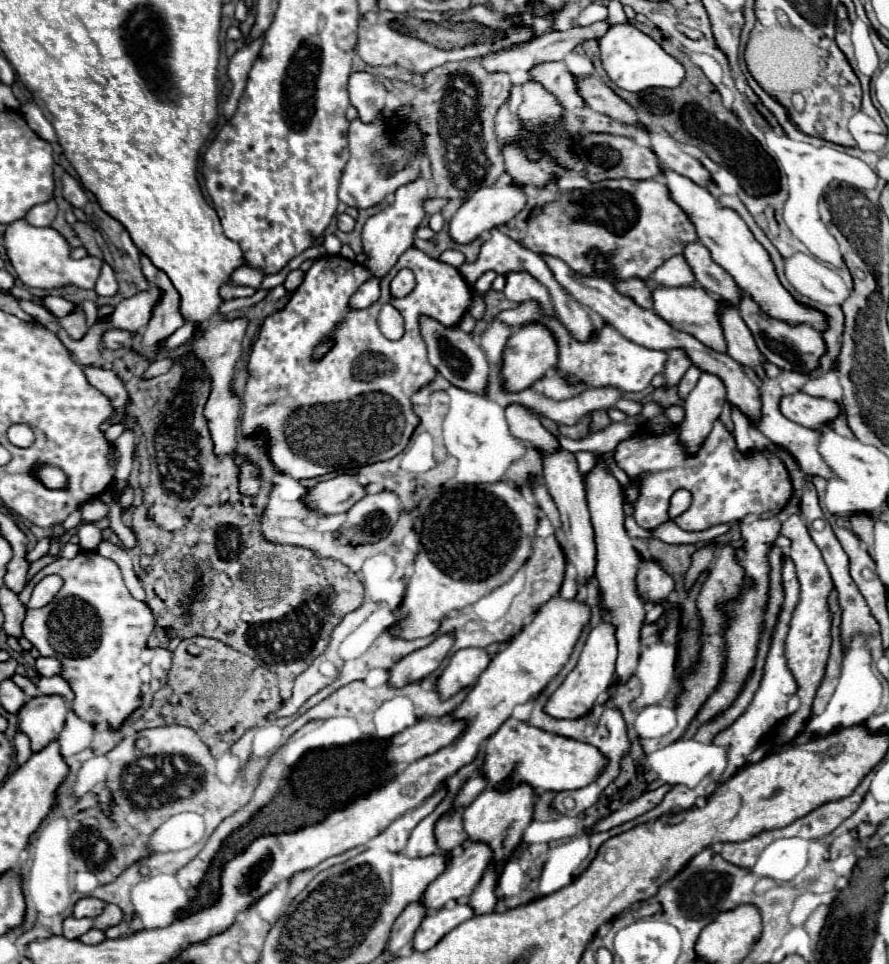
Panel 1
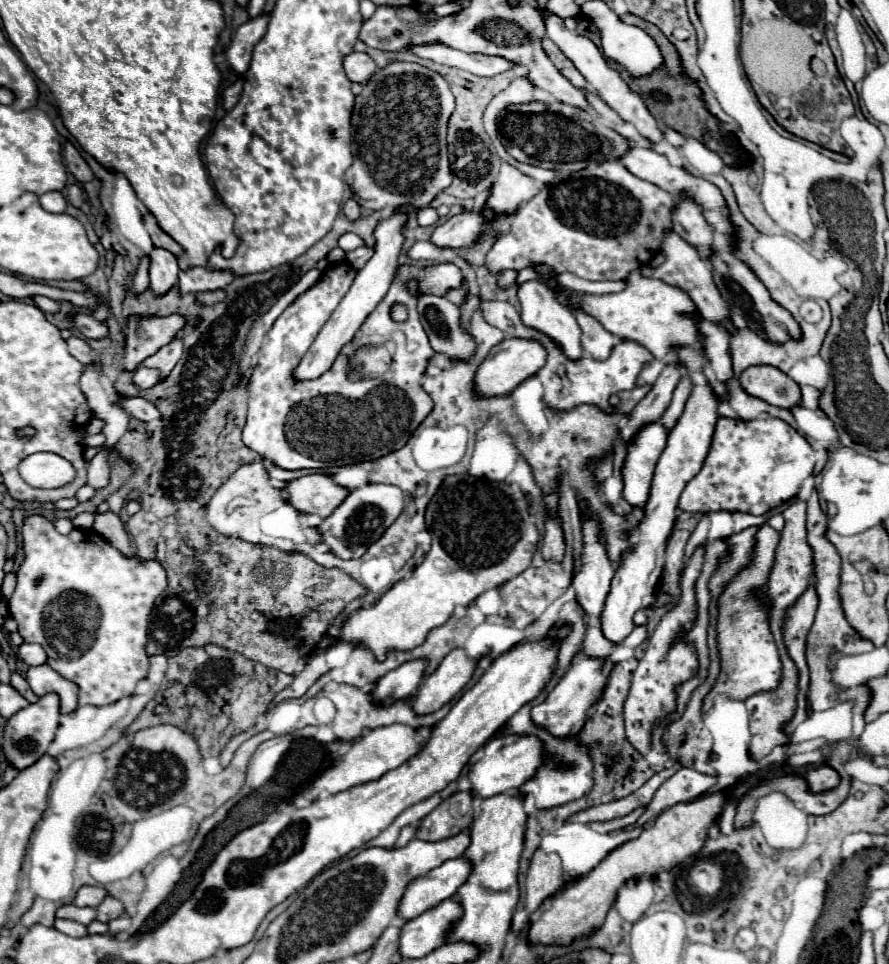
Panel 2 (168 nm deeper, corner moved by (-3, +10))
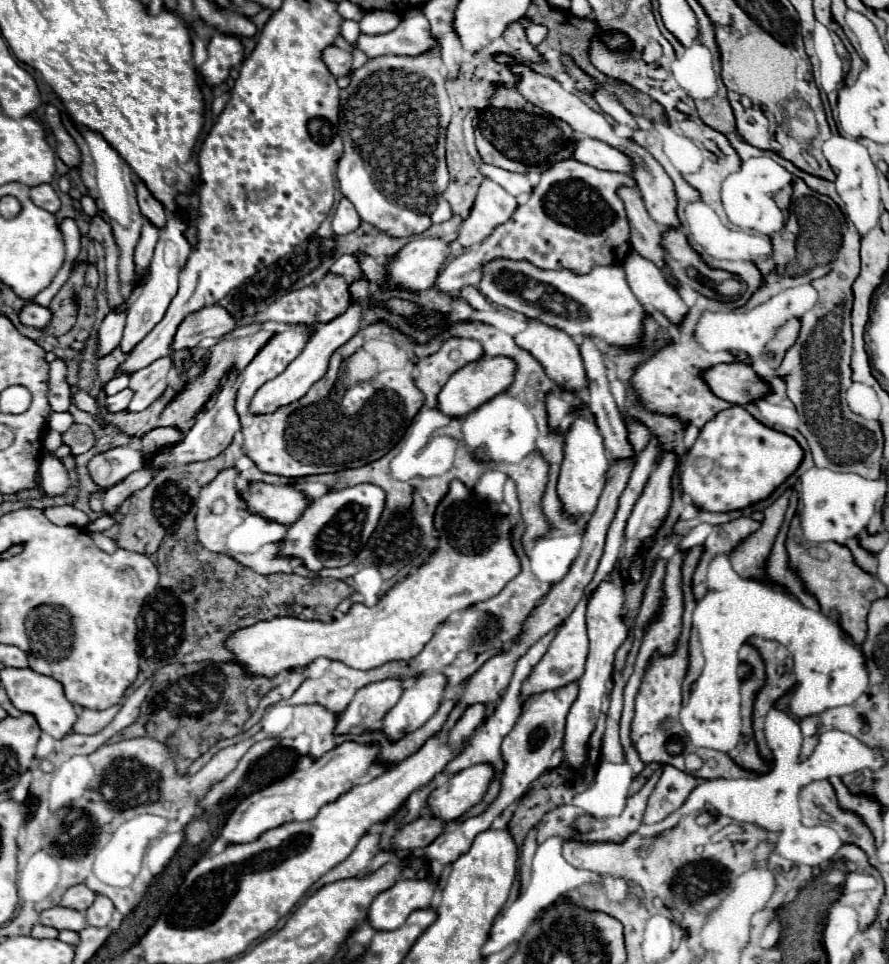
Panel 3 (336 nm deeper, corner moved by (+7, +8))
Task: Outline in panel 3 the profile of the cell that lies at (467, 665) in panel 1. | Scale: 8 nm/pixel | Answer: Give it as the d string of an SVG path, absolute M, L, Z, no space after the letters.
M426 673L418 677L412 687L404 689L400 701L386 713L380 731L386 733L390 741L398 741L398 737L422 727L436 713L444 689L446 677L442 673Z

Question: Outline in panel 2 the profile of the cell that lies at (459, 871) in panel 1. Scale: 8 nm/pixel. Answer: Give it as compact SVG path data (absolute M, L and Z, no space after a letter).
M464 855L460 859L444 861L440 867L408 885L398 905L398 917L410 921L432 907L438 907L444 899L456 893L456 887L460 887L464 879L468 879L468 863L464 863Z

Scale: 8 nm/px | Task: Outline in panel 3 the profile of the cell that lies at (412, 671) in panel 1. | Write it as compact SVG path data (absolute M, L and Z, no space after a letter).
M386 679L362 687L342 715L338 715L334 735L362 735L380 729L384 715L398 703L400 695L402 683L398 679Z

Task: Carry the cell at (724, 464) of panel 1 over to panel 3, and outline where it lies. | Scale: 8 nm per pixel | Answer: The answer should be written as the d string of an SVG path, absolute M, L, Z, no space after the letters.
M734 405L716 413L700 429L694 447L682 461L680 487L698 509L716 513L744 509L766 499L798 469L800 461L802 449L792 437L758 423L746 409Z

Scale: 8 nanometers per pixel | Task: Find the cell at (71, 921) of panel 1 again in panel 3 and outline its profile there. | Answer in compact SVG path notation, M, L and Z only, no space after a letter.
M50 907L50 909L42 911L40 923L48 925L48 927L54 927L58 931L62 931L62 929L82 931L84 927L88 927L88 921L86 921L84 913L74 911L74 909L66 909L66 907Z

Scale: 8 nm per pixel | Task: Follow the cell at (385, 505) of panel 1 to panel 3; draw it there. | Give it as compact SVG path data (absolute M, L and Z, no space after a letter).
M360 483L340 491L328 491L320 499L314 499L302 517L288 527L278 555L300 559L306 569L320 571L324 567L344 567L354 561L356 553L366 545L368 537L378 525L384 509L386 495L372 483Z

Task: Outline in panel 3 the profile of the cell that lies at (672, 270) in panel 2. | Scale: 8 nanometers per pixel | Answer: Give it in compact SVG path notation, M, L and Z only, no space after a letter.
M618 187L618 197L622 199L622 203L626 205L626 215L630 221L630 245L636 249L644 258L654 261L666 275L668 281L672 281L670 271L664 265L664 249L660 245L662 239L662 225L658 225L648 213L646 207L642 205L642 197L640 193L632 187Z

